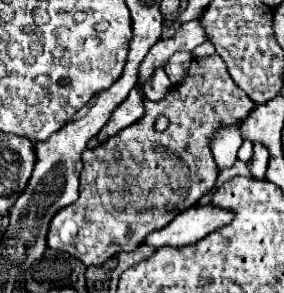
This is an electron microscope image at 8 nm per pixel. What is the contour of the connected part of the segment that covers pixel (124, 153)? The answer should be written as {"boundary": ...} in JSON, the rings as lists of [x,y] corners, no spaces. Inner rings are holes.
{"boundary":[[[219,55],[193,59],[185,81],[171,87],[171,93],[163,97],[163,101],[145,101],[145,115],[141,121],[121,129],[115,137],[109,137],[97,149],[83,153],[79,199],[55,213],[47,233],[47,247],[55,251],[59,247],[59,251],[75,255],[87,267],[101,265],[121,251],[135,251],[149,233],[169,225],[183,209],[197,205],[197,199],[213,189],[219,169],[213,161],[209,139],[219,127],[243,121],[251,109],[253,103],[241,89],[237,89],[235,81],[231,81],[227,65]],[[159,115],[167,115],[171,119],[163,133],[153,129],[153,123]]]}

